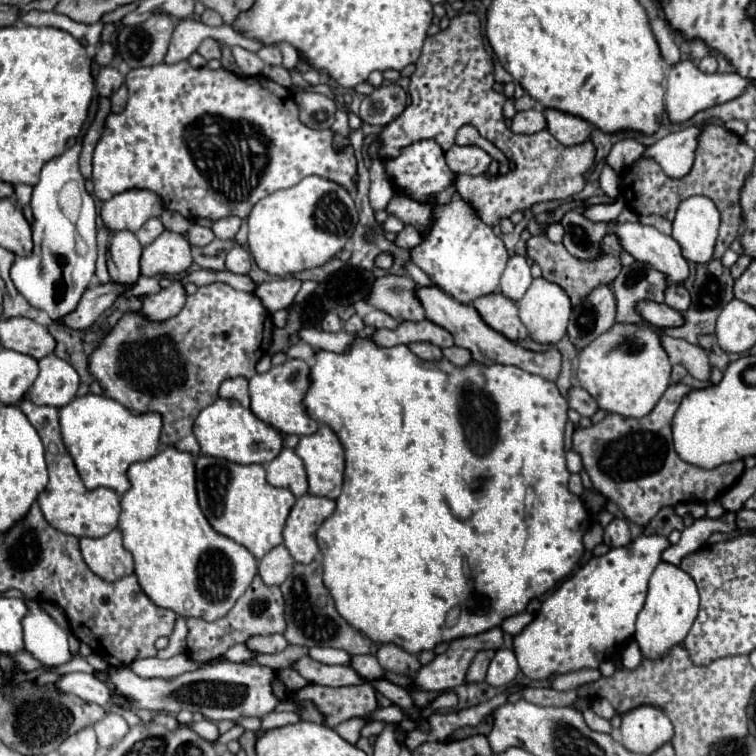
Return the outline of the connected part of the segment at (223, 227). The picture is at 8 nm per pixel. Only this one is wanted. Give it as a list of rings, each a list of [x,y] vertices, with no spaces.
[[[231,215],[231,217],[215,221],[211,229],[213,229],[215,237],[219,237],[219,239],[233,239],[237,235],[237,231],[239,231],[239,225],[241,225],[241,219]]]

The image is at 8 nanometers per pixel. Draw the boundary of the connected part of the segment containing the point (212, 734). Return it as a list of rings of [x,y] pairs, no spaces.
[[[203,719],[203,721],[199,721],[199,723],[193,723],[193,725],[189,725],[195,733],[199,733],[203,739],[207,739],[207,741],[211,741],[211,743],[215,743],[217,739],[219,739],[219,729],[217,729],[217,725],[213,723],[213,721],[209,721],[209,719]]]

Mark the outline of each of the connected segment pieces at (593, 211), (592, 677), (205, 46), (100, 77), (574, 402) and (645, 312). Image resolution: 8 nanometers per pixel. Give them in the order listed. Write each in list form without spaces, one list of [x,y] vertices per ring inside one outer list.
[[[617,197],[615,203],[611,205],[591,205],[585,209],[585,217],[591,219],[591,221],[611,221],[611,219],[617,219],[621,209],[625,207],[625,203],[621,201],[621,197]]]
[[[579,669],[579,671],[571,671],[571,673],[563,673],[563,675],[557,675],[551,683],[553,689],[557,691],[571,691],[579,685],[585,685],[585,683],[591,683],[591,681],[597,681],[601,677],[601,673],[597,669]]]
[[[205,39],[205,41],[199,45],[197,53],[203,55],[207,61],[211,61],[211,59],[221,59],[221,49],[219,49],[217,41],[213,41],[213,39]]]
[[[99,67],[99,73],[97,73],[97,79],[95,79],[95,87],[97,87],[97,93],[101,97],[111,97],[113,91],[117,91],[123,83],[123,75],[115,69],[115,67]]]
[[[579,385],[569,389],[569,407],[579,411],[583,417],[593,417],[595,411],[599,409],[597,401],[583,387],[579,387]]]
[[[639,301],[635,305],[637,313],[651,325],[655,327],[673,327],[679,323],[679,311],[667,307],[665,303],[655,303],[655,301]]]

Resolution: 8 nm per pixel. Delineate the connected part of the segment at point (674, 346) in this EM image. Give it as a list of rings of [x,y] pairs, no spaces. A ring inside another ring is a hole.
[[[661,335],[661,341],[665,351],[669,353],[671,365],[683,365],[695,379],[709,381],[711,363],[707,353],[699,345],[691,345],[685,339],[671,339],[667,335]]]

